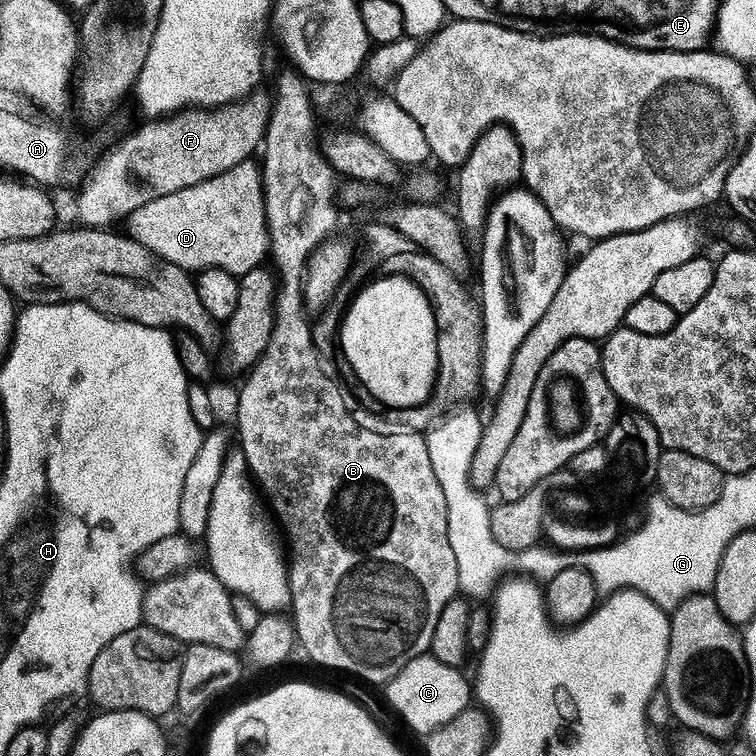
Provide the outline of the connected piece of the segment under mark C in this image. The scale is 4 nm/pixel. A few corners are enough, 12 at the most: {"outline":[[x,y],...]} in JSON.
{"outline":[[430,654],[386,685],[420,734],[462,714],[470,680]]}

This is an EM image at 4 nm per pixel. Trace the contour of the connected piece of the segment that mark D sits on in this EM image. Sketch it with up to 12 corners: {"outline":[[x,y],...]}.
{"outline":[[249,158],[156,197],[127,235],[174,266],[237,278],[269,255]]}

